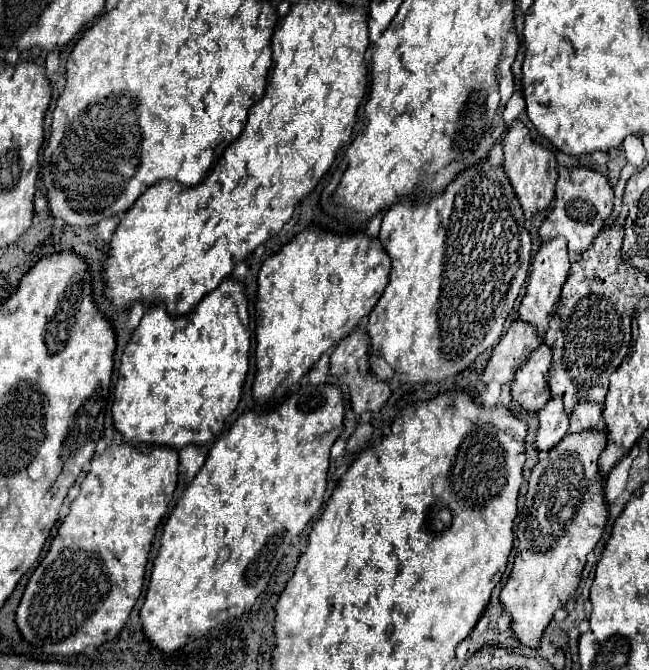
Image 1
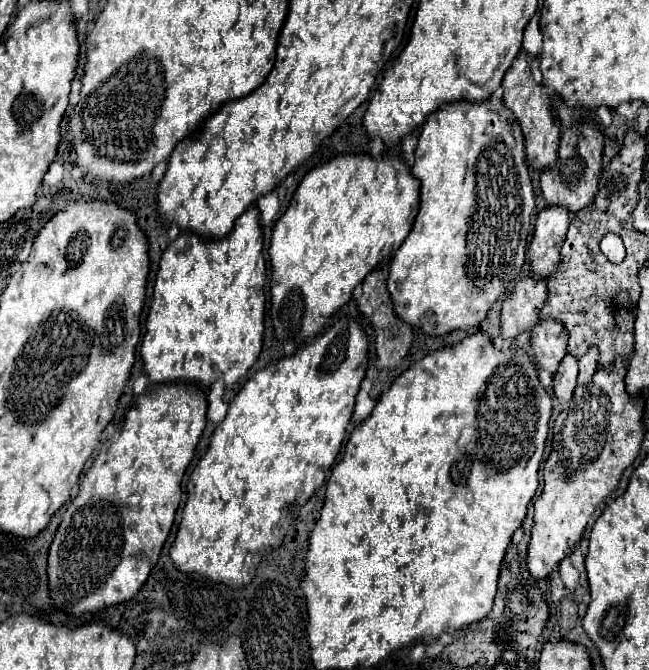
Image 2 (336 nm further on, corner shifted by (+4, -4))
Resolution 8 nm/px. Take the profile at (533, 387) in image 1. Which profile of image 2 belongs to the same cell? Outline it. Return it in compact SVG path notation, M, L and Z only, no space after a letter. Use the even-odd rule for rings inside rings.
M555 319L539 321L531 329L531 347L535 365L555 373L561 359L567 355L567 333L563 323Z

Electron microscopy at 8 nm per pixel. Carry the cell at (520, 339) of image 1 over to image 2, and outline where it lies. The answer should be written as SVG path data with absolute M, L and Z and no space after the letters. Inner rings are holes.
M531 275L517 279L513 291L501 307L501 337L507 343L513 343L513 337L527 329L533 329L533 325L539 321L539 311L545 301L545 279L537 279Z

